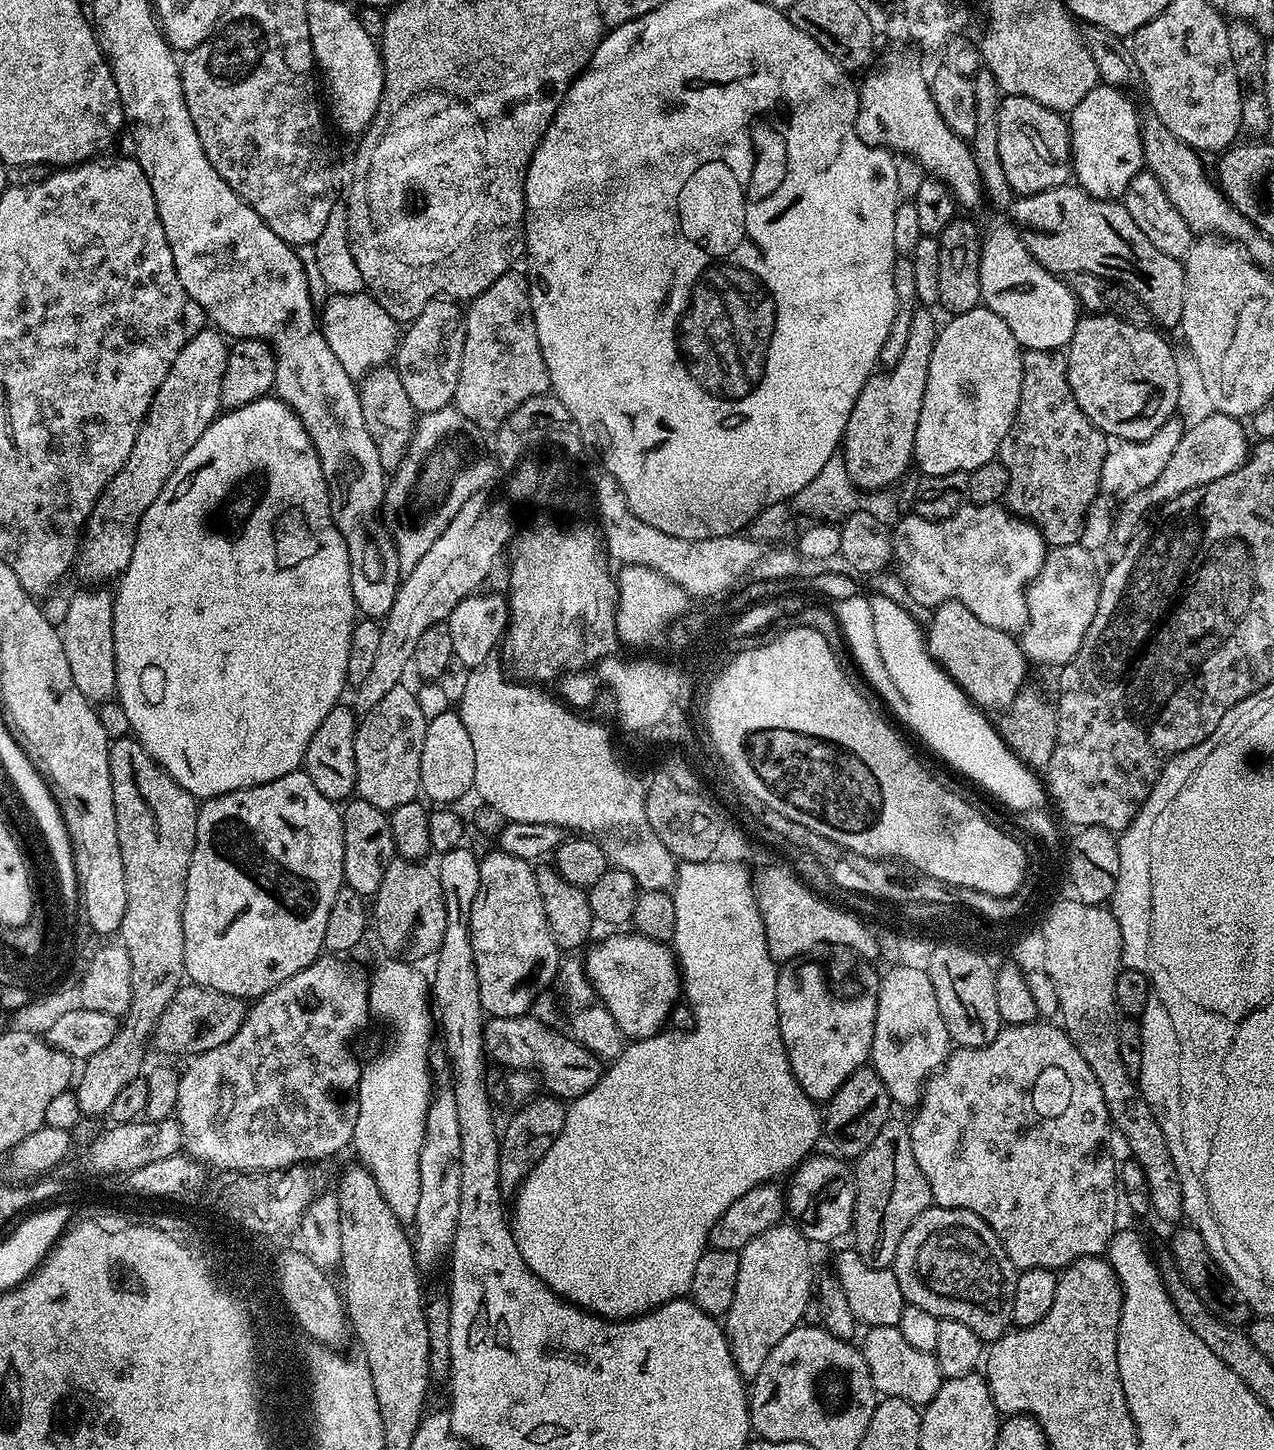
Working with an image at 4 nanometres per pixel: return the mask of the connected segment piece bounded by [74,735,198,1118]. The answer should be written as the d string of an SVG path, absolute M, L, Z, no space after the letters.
M131 735L113 739L108 746L110 782L114 790L114 822L118 830L118 846L122 850L122 870L126 878L126 914L120 923L125 950L130 954L130 982L134 982L134 994L126 1019L119 1025L114 1042L89 1060L83 1061L74 1091L78 1098L81 1116L107 1117L114 1098L129 1082L141 1079L145 1071L144 1047L149 1047L162 1010L174 998L176 991L185 983L184 935L182 914L186 898L186 874L190 870L190 858L196 841L197 797L191 796L157 760Z

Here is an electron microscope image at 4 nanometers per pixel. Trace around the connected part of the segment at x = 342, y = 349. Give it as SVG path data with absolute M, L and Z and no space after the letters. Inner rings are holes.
M367 291L329 295L327 302L319 309L320 329L326 338L326 346L334 350L338 362L346 374L357 382L367 377L376 368L387 365L396 355L396 345L402 335L401 325Z

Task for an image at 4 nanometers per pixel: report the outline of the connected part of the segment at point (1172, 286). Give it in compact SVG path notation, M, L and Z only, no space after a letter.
M1067 184L1040 191L1038 194L1019 197L1014 206L1014 217L1024 244L1044 268L1059 276L1090 273L1105 280L1125 284L1140 299L1149 317L1160 324L1179 325L1184 301L1184 266L1179 259L1162 254L1149 242L1137 223L1131 218L1124 203L1118 200L1094 199L1076 184Z

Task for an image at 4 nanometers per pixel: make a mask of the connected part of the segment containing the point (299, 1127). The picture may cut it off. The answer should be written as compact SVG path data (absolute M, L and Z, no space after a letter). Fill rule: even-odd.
M324 954L310 966L306 966L298 974L286 978L274 990L270 990L264 996L257 996L251 1001L246 1018L242 1026L238 1026L238 1034L230 1038L230 1042L222 1042L214 1050L198 1052L187 1061L188 1069L180 1072L178 1082L178 1098L174 1117L181 1128L181 1142L183 1151L200 1164L209 1169L227 1170L230 1172L266 1172L278 1171L280 1168L288 1168L296 1164L309 1162L322 1162L327 1156L340 1152L344 1147L352 1144L354 1134L354 1122L358 1118L358 1102L356 1092L360 1088L360 1074L362 1064L352 1057L348 1049L348 1039L356 1036L368 1024L370 1009L368 1006L368 981L369 973L359 968L356 964L347 964L347 959L336 954Z

